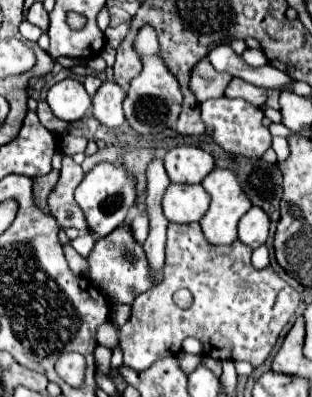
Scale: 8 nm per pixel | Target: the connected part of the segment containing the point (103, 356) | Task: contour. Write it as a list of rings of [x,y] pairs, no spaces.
[[[99,345],[95,349],[95,363],[97,363],[97,369],[101,369],[105,375],[109,373],[109,361],[111,361],[111,349]]]

